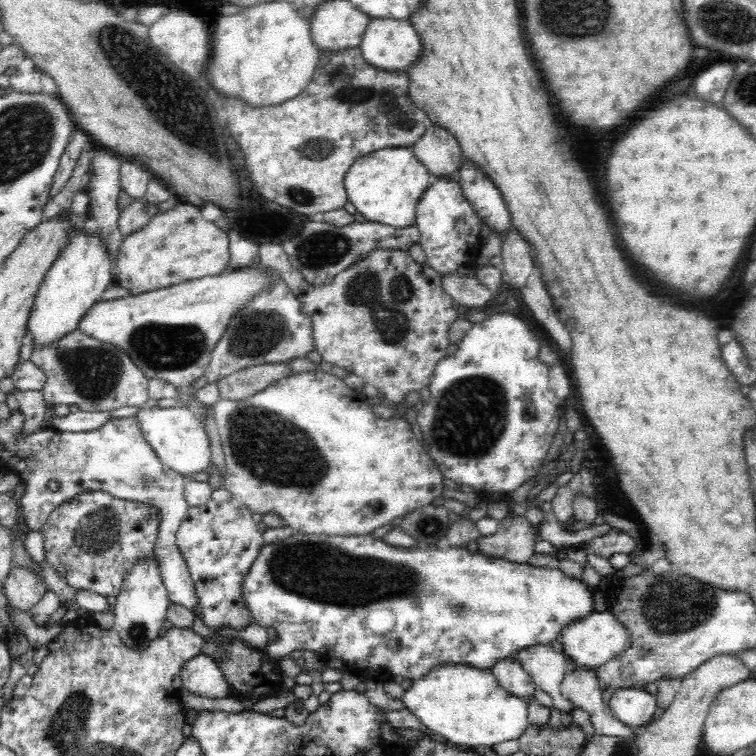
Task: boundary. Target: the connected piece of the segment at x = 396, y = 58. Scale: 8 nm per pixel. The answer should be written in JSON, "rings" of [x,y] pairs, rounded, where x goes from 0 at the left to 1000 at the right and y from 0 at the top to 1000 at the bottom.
{"rings":[[[493,24],[488,26],[474,62],[483,81],[492,89],[538,94],[557,70],[557,53],[540,25]]]}

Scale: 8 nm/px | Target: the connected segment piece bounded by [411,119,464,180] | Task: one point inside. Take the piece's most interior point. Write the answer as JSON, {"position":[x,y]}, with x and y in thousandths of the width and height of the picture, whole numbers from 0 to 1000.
{"position":[579,198]}

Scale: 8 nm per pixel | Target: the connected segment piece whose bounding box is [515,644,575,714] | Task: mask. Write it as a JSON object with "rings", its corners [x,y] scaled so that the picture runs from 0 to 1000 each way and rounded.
{"rings":[[[716,852],[692,857],[681,869],[706,901],[709,911],[730,922],[731,935],[755,944],[761,934],[741,914],[741,905],[747,896],[747,865],[733,861],[728,852]]]}

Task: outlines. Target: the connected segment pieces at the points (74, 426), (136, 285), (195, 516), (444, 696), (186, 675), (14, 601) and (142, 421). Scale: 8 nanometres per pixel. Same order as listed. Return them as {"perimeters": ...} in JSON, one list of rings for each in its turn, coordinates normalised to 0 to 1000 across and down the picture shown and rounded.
{"perimeters":[[[[95,541],[90,550],[73,550],[66,554],[66,563],[81,571],[119,571],[127,569],[148,554],[147,545],[114,545],[112,542]]],[[[235,267],[222,280],[209,280],[185,304],[165,312],[153,340],[153,352],[147,357],[149,376],[183,390],[200,384],[222,381],[246,372],[295,360],[303,349],[303,312],[288,299],[274,294],[265,275]]],[[[295,643],[282,648],[279,659],[272,667],[254,669],[241,687],[238,698],[233,705],[233,721],[247,745],[259,787],[263,788],[263,804],[257,810],[259,819],[267,816],[270,825],[278,831],[308,831],[320,833],[335,825],[328,802],[324,802],[320,788],[320,772],[328,762],[331,750],[344,728],[351,721],[348,705],[339,697],[333,687],[335,677],[316,660],[312,660]]],[[[614,877],[579,880],[560,896],[550,898],[545,907],[534,915],[532,929],[545,944],[549,944],[561,960],[582,971],[585,976],[599,983],[614,981],[616,987],[653,987],[655,984],[683,979],[700,959],[697,931],[693,926],[672,917],[660,907],[656,896],[648,886],[635,886]]],[[[270,864],[243,876],[237,892],[243,911],[270,923],[291,925],[308,918],[303,901],[294,893],[286,874]]],[[[21,749],[13,754],[4,775],[8,796],[19,806],[26,806],[42,815],[40,807],[65,783],[65,776],[50,759],[37,751]]],[[[234,534],[231,538],[188,540],[180,548],[185,573],[202,598],[222,620],[241,630],[270,624],[279,611],[279,590],[270,563],[247,540]]]]}

